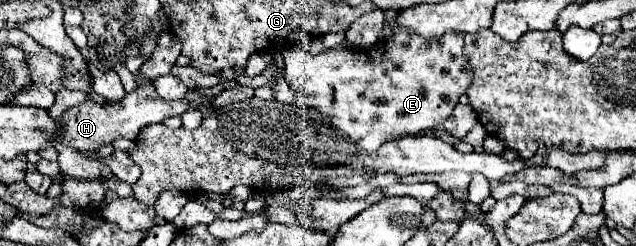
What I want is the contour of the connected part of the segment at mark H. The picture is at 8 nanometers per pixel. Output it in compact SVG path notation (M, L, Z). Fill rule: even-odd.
M140 82L136 90L132 90L130 94L124 96L122 102L114 104L112 108L94 104L92 100L84 100L82 104L68 108L62 116L60 116L60 124L64 124L64 132L60 132L60 136L56 136L56 140L60 140L66 146L74 146L76 150L100 150L100 146L112 144L118 138L130 138L134 140L140 132L140 128L148 126L148 124L158 124L164 122L168 116L176 116L176 114L184 114L190 106L188 100L198 100L202 104L212 104L212 98L202 98L202 96L193 89L189 89L184 100L180 102L170 102L158 96L158 92L154 90L154 82Z

